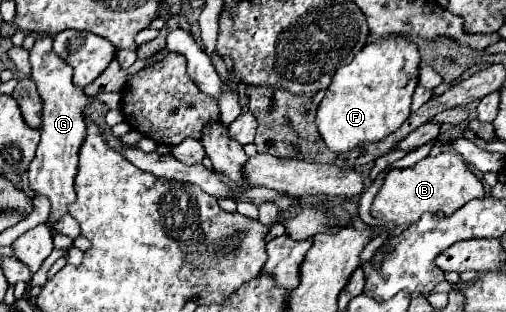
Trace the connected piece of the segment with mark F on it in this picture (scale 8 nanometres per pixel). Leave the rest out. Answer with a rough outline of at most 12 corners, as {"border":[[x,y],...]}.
{"border":[[366,44],[318,106],[332,152],[378,142],[410,116],[420,52]]}

